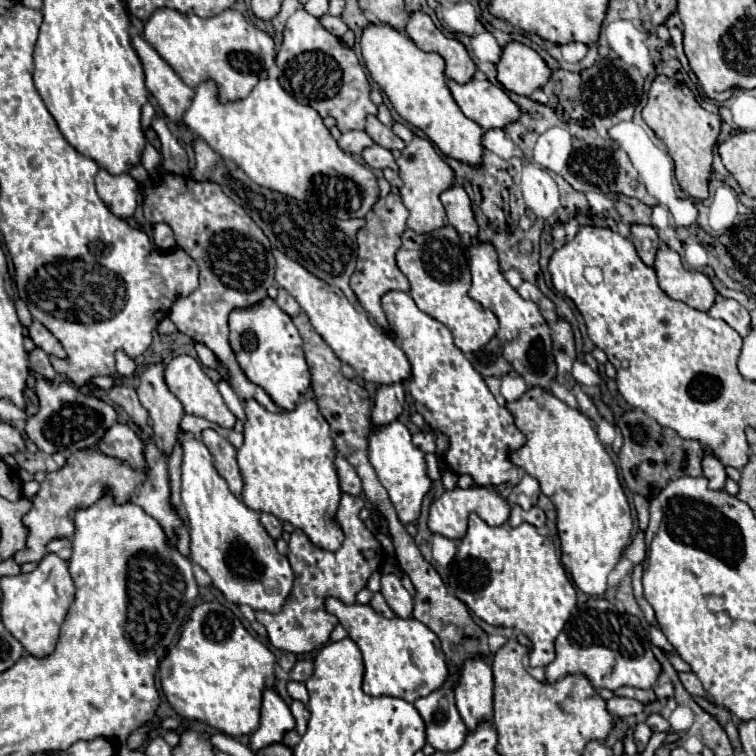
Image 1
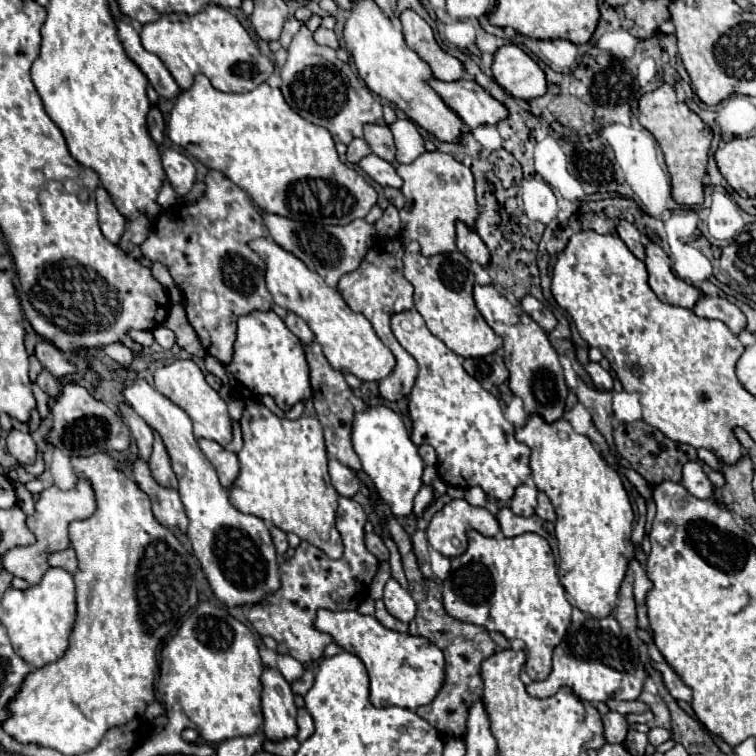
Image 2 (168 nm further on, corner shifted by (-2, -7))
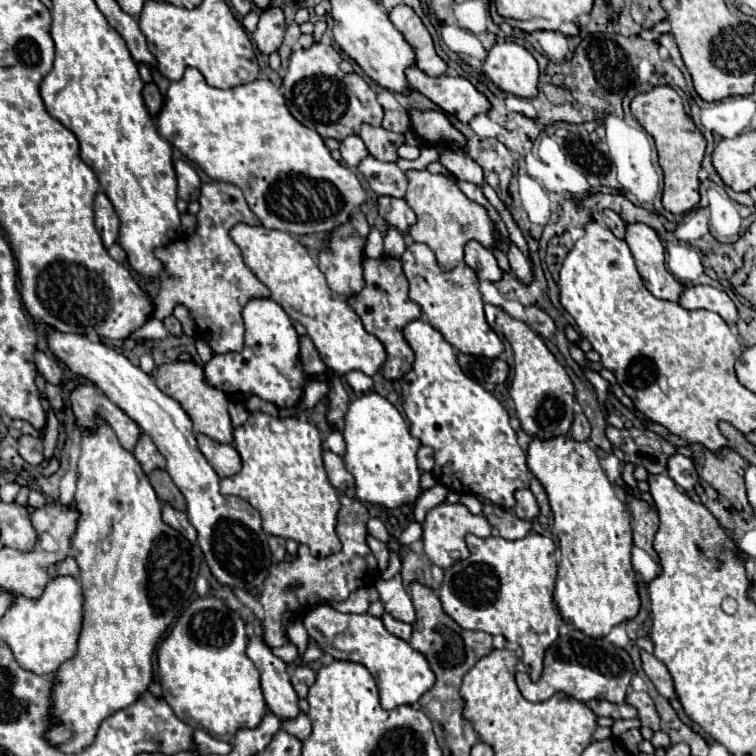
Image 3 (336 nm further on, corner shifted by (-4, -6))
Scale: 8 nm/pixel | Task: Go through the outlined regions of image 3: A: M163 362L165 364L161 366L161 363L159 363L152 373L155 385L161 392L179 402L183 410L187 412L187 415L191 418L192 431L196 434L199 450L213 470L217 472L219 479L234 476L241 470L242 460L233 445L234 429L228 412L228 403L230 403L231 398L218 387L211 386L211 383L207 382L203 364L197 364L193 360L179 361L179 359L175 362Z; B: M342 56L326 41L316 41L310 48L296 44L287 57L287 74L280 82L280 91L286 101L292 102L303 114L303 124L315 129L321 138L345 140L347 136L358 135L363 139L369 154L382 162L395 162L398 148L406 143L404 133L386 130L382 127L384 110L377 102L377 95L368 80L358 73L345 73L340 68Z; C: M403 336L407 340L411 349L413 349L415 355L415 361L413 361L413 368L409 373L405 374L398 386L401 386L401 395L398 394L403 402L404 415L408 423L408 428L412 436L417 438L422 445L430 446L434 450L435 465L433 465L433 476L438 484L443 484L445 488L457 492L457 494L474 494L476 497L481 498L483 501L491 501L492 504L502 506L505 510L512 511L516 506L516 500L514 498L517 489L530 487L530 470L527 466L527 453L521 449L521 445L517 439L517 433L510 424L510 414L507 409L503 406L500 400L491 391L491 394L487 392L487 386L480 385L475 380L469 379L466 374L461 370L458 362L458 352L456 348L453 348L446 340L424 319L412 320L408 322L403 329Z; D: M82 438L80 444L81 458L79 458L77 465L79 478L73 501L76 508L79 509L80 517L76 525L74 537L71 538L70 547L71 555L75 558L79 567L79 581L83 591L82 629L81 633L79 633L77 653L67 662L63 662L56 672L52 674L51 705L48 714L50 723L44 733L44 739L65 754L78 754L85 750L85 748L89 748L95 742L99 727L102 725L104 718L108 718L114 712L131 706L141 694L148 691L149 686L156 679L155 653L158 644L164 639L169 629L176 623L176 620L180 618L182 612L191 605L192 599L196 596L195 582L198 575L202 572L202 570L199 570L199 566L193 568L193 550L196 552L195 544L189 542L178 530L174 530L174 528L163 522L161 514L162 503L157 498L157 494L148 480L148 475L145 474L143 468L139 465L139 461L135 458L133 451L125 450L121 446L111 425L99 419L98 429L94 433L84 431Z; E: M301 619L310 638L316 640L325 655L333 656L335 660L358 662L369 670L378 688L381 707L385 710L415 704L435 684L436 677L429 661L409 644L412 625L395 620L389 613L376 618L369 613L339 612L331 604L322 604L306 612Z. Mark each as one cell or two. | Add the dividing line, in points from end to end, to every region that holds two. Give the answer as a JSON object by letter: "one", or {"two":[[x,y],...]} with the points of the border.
{"A":{"two":[[196,435],[199,432],[220,443],[232,442]]},"B":{"two":[[381,125],[365,123],[360,128],[358,134]]},"C":"one","D":"one","E":{"two":[[381,618],[380,620],[391,633],[407,641]]}}

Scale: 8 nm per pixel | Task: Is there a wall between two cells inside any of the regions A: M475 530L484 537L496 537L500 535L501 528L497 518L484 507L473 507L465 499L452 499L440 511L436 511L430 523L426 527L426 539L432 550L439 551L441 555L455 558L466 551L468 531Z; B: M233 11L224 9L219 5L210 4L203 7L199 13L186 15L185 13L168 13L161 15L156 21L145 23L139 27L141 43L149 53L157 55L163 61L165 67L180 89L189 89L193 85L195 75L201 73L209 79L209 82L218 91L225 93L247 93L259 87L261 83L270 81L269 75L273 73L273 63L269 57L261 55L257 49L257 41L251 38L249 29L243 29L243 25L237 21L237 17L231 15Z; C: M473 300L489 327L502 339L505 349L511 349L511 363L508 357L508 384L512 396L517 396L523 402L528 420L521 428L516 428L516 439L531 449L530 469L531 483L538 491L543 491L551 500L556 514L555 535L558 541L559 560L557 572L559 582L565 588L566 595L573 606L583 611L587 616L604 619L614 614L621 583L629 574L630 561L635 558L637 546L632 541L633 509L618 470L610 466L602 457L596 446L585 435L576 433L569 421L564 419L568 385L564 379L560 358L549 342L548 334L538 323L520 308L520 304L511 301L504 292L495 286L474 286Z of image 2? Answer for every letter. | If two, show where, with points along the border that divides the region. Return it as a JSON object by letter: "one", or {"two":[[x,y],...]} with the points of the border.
{"A":"one","B":"one","C":{"two":[[528,416],[530,414],[538,414],[546,422],[563,418]]}}

